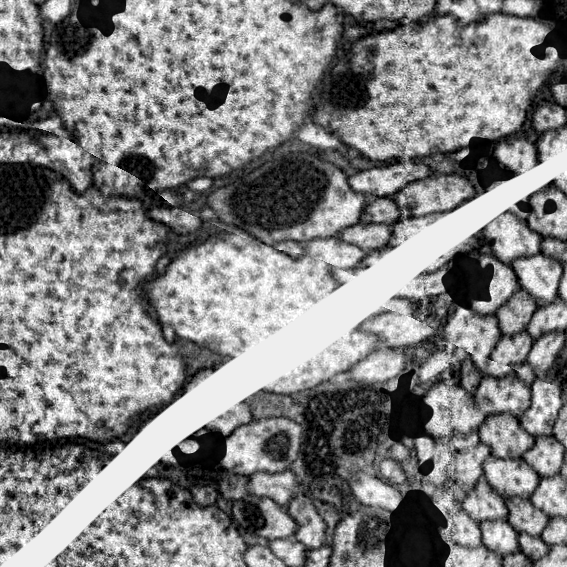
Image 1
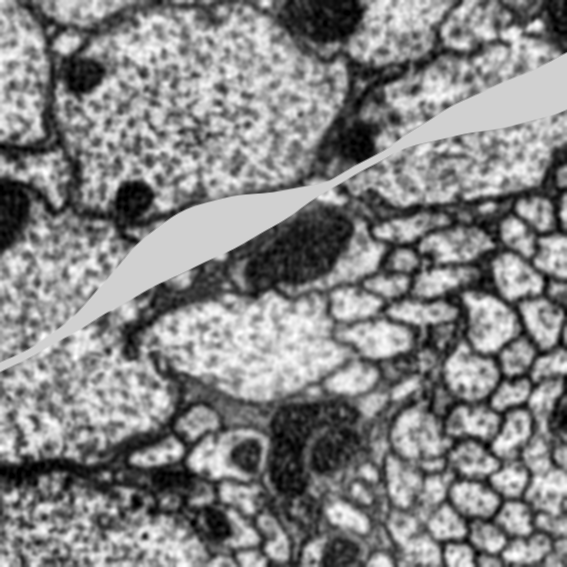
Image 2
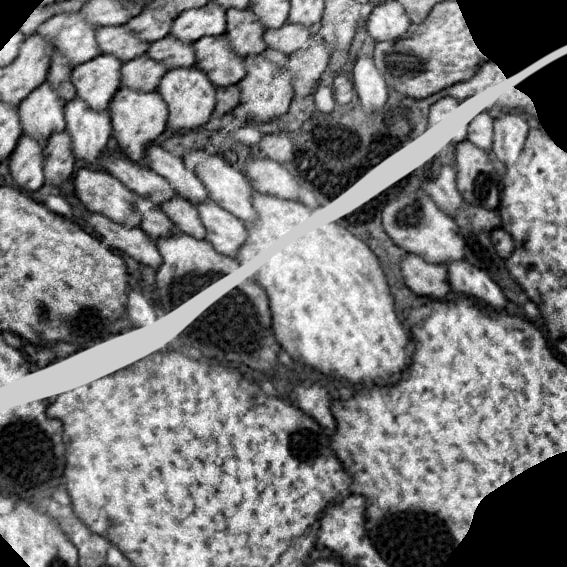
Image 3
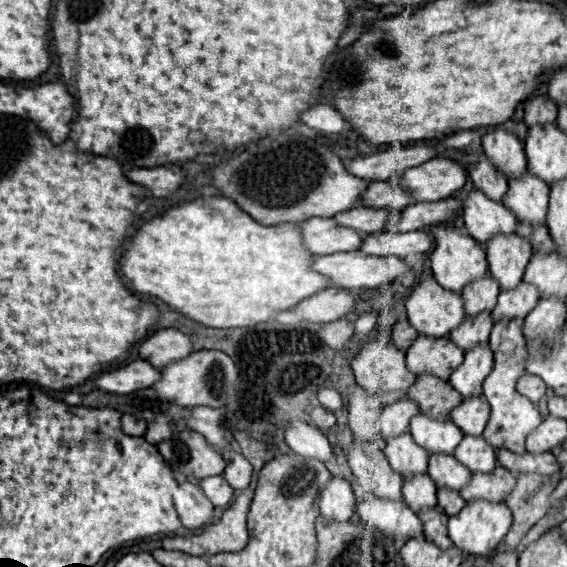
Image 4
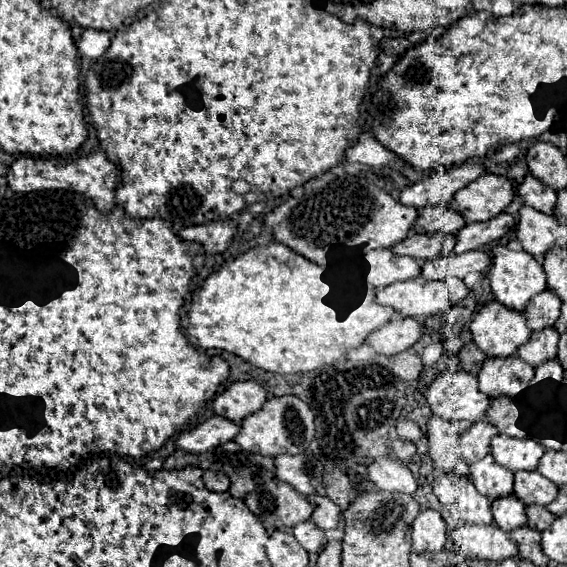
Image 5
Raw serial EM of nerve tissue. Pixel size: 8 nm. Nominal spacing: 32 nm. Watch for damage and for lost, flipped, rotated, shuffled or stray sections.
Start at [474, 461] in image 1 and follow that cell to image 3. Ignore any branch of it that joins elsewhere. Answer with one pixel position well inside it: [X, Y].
[289, 38]

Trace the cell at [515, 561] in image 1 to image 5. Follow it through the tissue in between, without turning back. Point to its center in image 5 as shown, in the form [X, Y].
[530, 542]

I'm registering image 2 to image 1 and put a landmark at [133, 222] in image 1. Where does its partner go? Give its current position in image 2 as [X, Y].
[106, 241]

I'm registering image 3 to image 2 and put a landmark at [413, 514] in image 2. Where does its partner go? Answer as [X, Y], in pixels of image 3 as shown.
[320, 37]

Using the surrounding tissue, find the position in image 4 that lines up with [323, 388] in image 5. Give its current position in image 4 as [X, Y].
[252, 346]

